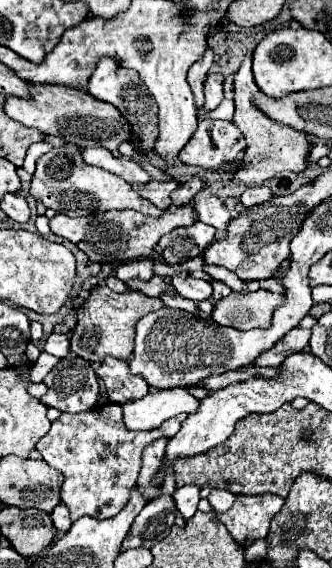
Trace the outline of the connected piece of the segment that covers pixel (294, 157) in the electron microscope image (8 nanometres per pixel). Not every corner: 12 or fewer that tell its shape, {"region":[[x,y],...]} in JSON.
{"region":[[251,53],[235,75],[233,123],[247,153],[233,183],[301,173],[309,135],[257,105]]}

